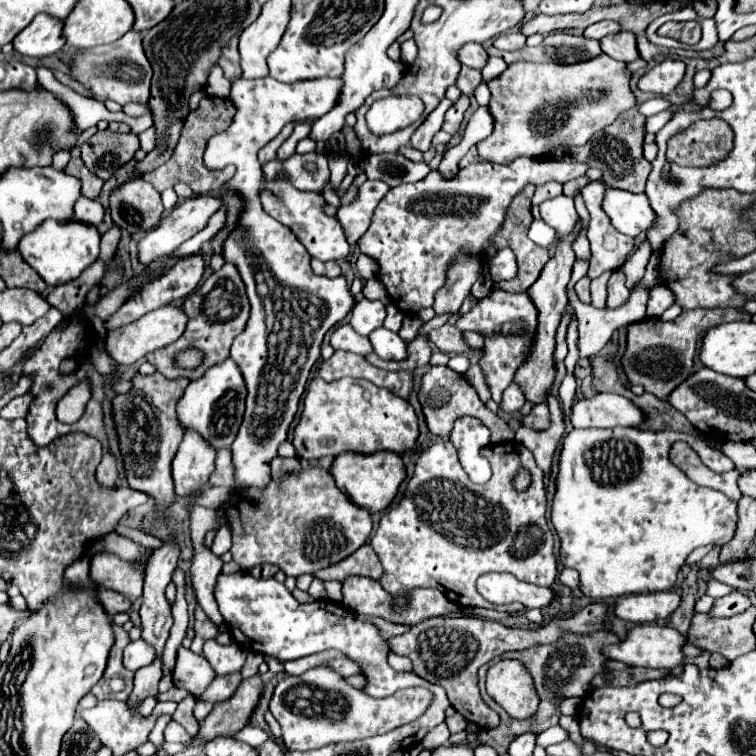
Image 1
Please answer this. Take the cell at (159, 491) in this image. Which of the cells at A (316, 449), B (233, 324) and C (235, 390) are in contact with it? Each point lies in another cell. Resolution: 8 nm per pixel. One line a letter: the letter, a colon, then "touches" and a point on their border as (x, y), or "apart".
A: apart
B: touches (173, 377)
C: touches (177, 404)

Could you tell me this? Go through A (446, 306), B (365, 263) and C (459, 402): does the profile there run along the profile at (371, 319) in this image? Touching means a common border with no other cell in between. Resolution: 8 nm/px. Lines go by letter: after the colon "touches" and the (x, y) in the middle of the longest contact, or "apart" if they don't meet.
A: apart
B: apart
C: apart

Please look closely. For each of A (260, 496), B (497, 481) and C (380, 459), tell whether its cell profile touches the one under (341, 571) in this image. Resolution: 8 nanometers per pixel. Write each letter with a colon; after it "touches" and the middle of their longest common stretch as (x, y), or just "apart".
A: touches (342, 559)
B: touches (378, 559)
C: apart

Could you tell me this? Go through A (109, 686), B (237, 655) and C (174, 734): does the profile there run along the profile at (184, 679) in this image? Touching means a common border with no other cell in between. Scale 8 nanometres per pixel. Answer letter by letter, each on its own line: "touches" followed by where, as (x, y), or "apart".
A: apart
B: touches (209, 664)
C: apart

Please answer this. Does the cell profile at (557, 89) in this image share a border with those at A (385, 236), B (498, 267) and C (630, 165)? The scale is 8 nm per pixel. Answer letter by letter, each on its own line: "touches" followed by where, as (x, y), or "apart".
A: touches (512, 161)
B: apart
C: touches (614, 120)

